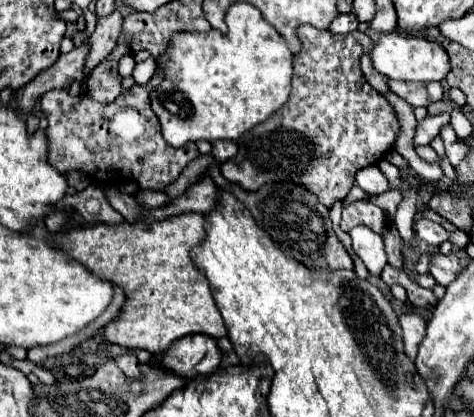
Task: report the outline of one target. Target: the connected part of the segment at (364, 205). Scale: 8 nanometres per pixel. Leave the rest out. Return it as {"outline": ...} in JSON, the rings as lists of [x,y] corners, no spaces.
{"outline":[[[356,201],[342,211],[340,227],[342,231],[350,231],[356,225],[368,225],[372,231],[380,233],[386,227],[386,215],[380,207],[370,201]]]}

